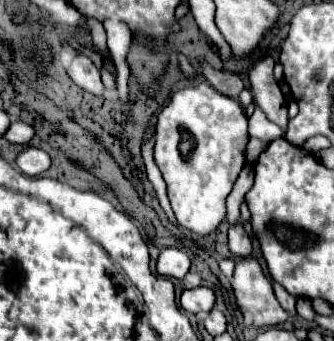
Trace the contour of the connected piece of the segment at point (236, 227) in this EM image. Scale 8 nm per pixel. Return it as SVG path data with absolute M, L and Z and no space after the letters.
M241 221L229 225L229 249L237 257L249 257L251 255L251 239L245 233L245 227Z

